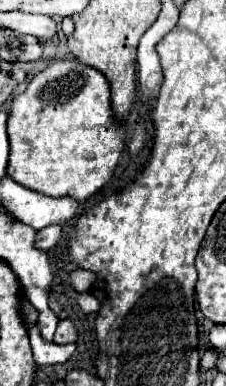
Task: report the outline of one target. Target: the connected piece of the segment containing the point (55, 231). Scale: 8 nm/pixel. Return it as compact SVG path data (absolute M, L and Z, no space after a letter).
M47 226L47 228L43 228L43 230L37 232L35 246L43 248L43 250L49 250L49 248L53 248L61 240L61 236L63 236L61 226Z

